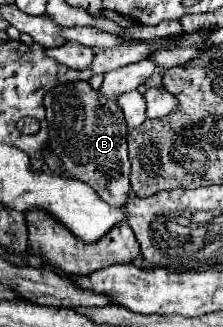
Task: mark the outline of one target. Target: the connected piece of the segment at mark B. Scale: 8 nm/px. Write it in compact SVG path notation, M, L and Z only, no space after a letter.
M86 81L54 87L44 97L50 147L62 159L64 171L88 183L106 203L122 207L130 191L126 155L126 121L116 101L104 99Z

